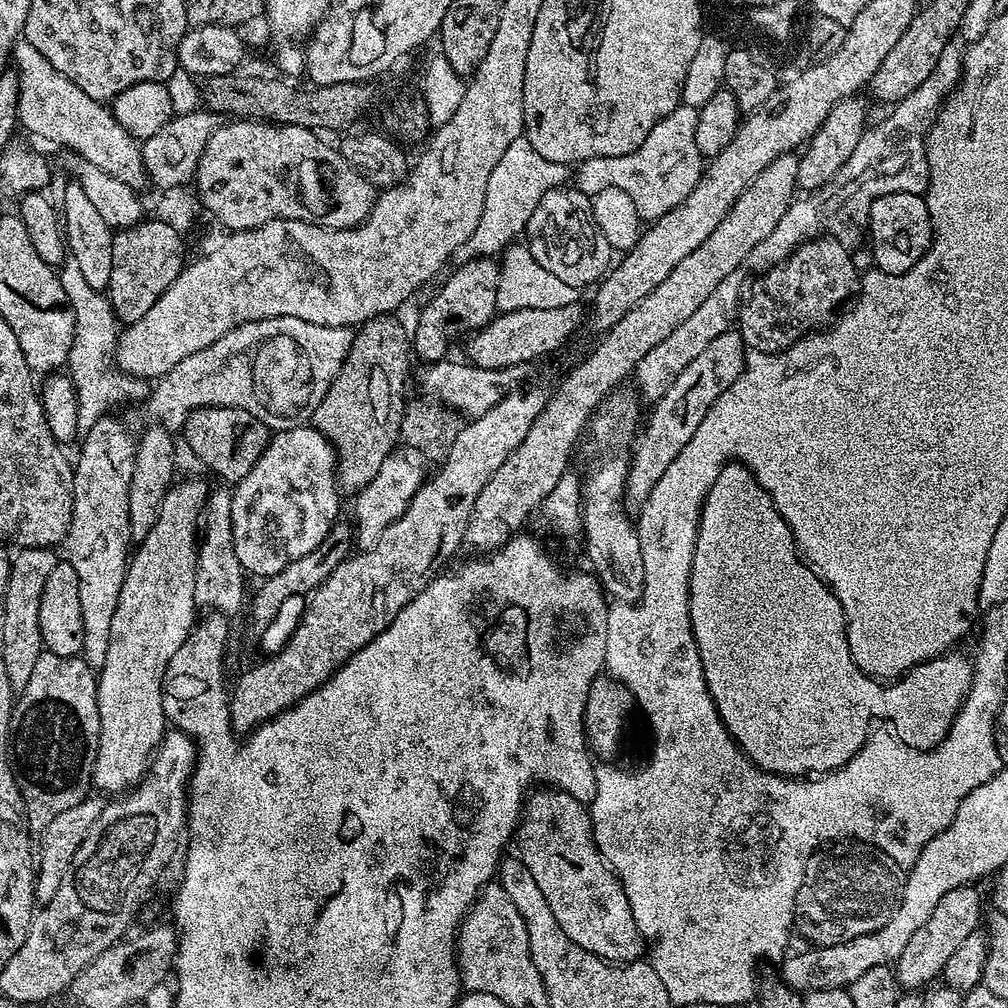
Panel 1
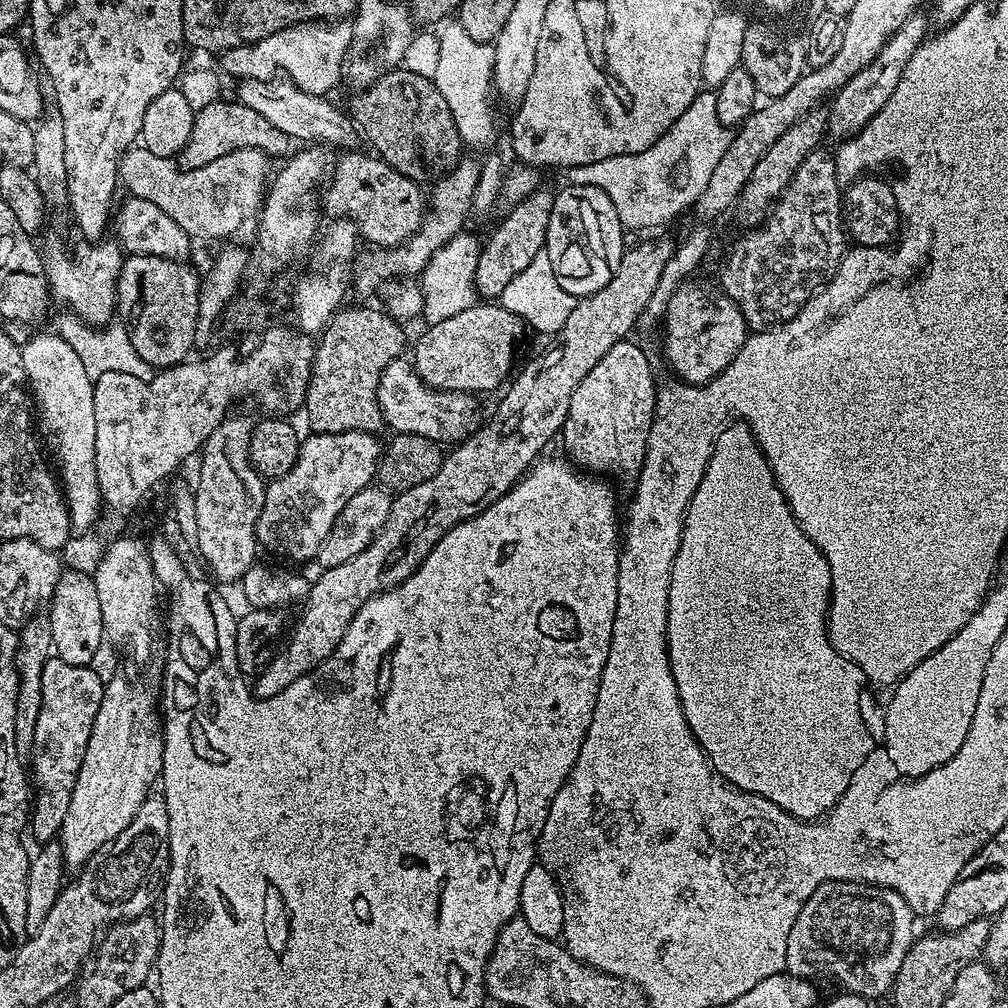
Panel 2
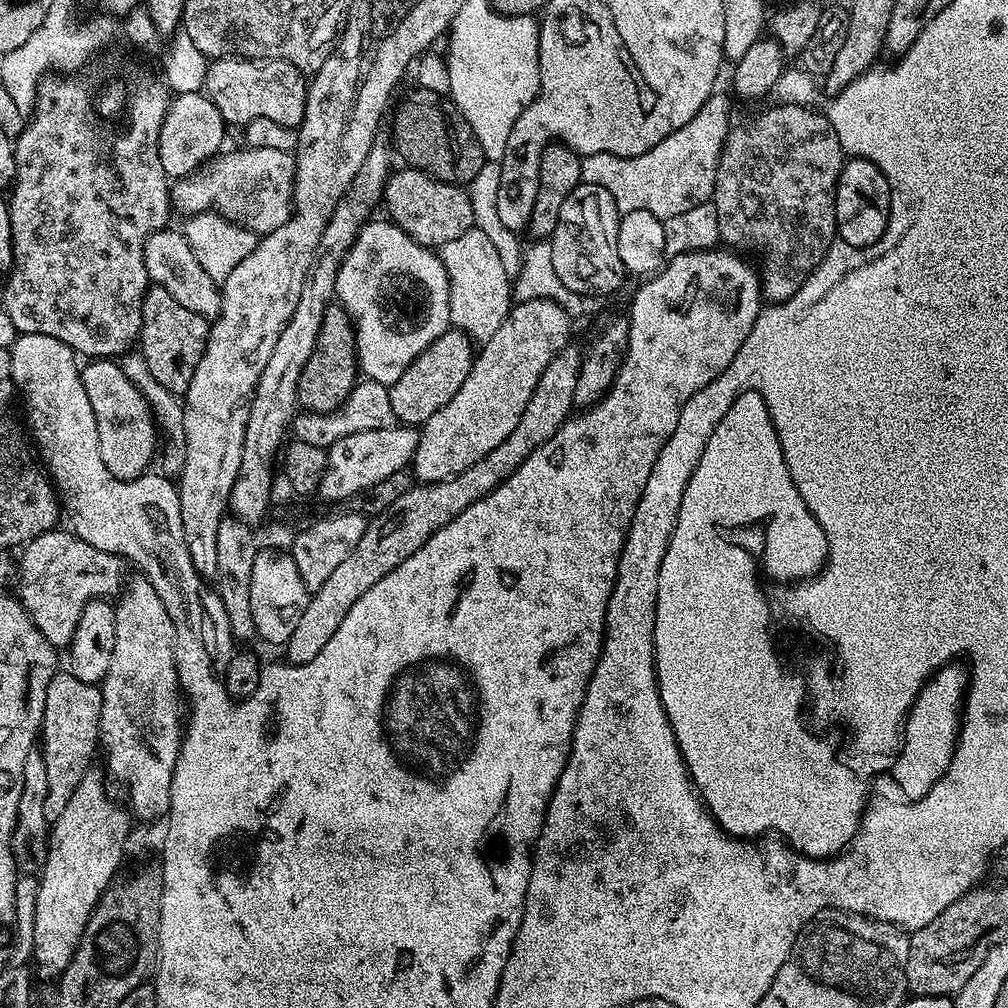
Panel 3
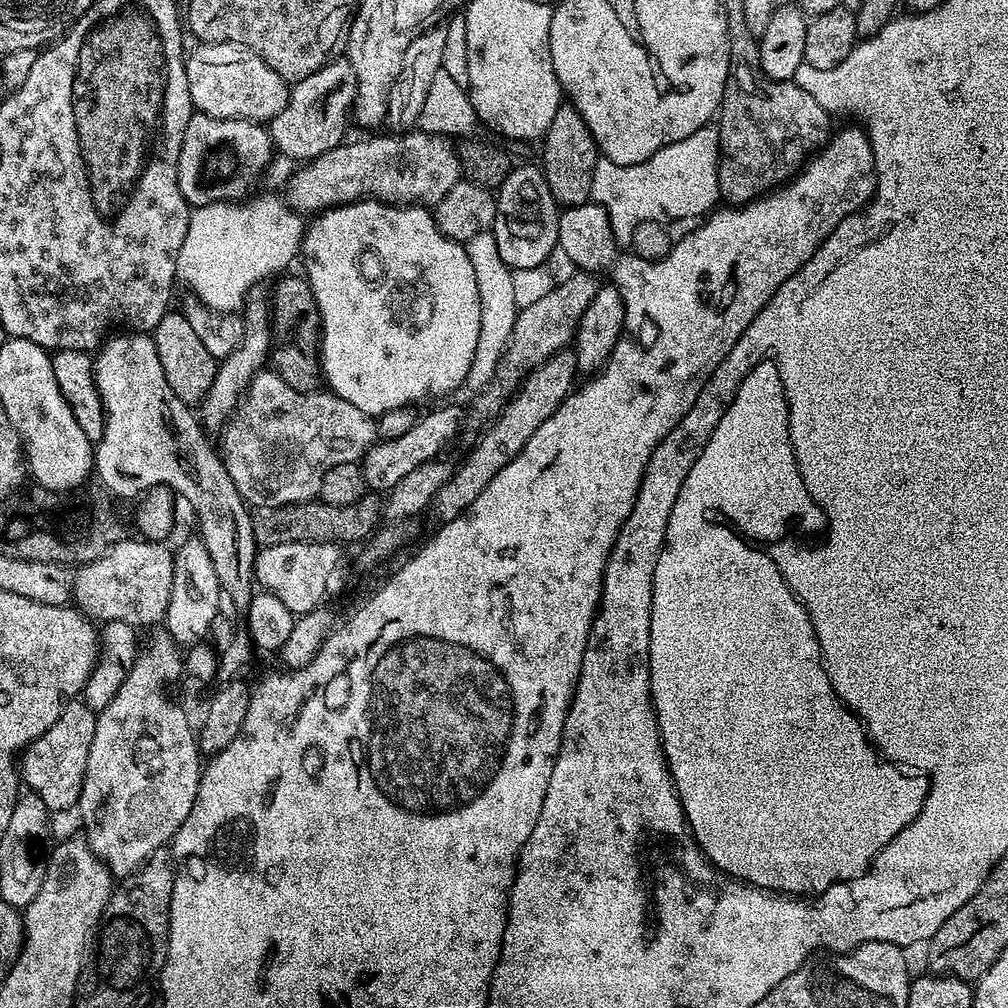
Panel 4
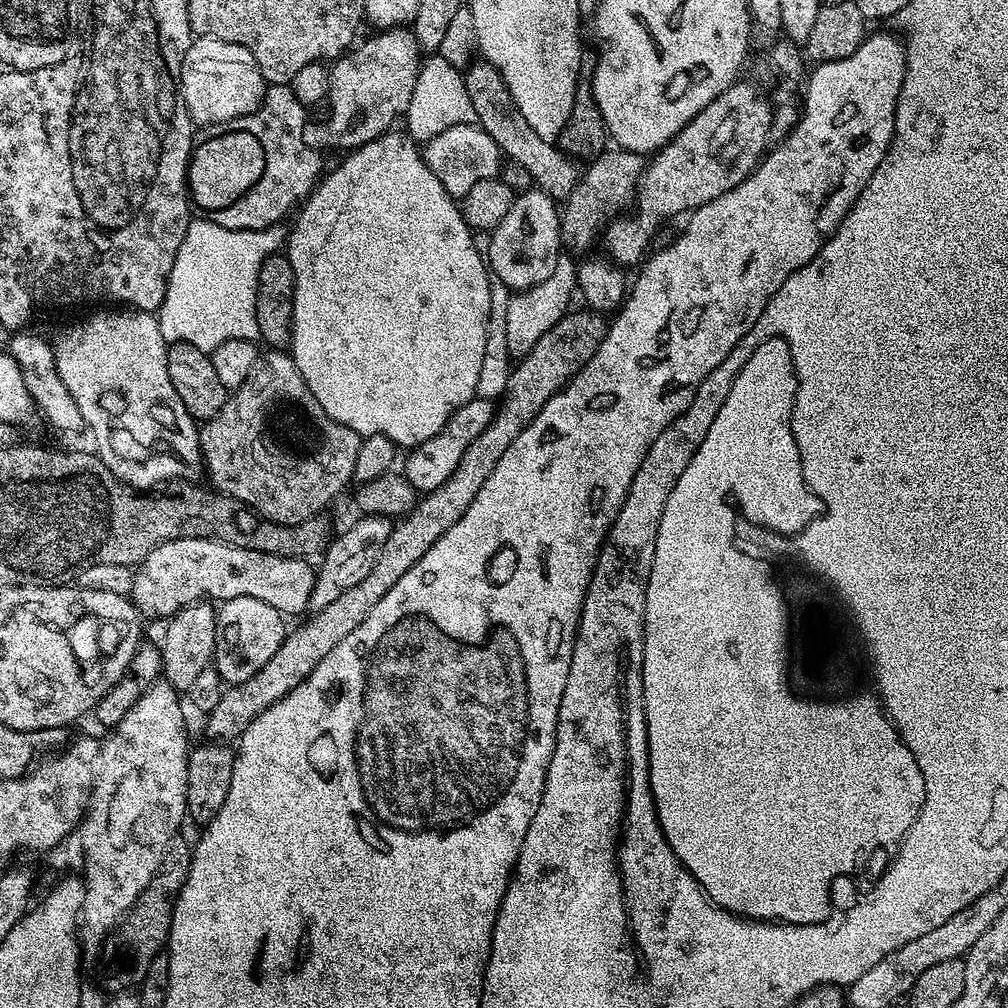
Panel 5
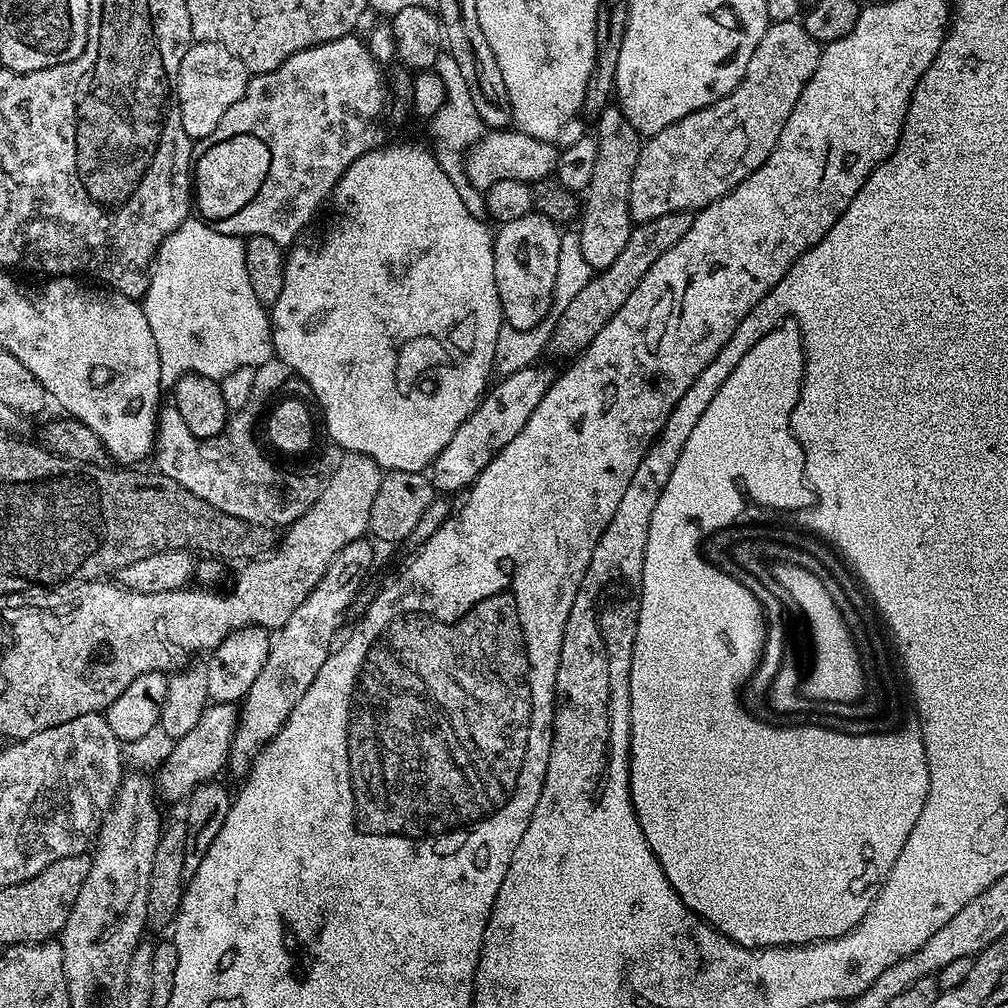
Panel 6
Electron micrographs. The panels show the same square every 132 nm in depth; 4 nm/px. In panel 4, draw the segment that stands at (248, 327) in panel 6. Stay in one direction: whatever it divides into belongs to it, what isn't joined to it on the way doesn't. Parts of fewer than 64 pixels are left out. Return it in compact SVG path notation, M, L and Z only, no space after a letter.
M254 196L243 202L219 200L213 204L202 204L193 207L188 213L186 242L182 242L182 250L178 254L176 274L182 284L192 291L189 293L213 312L239 313L246 303L247 292L251 290L252 284L266 279L274 272L283 273L287 269L284 267L295 256L297 259L301 255L306 231L305 217L289 208L281 197L279 200L276 196Z

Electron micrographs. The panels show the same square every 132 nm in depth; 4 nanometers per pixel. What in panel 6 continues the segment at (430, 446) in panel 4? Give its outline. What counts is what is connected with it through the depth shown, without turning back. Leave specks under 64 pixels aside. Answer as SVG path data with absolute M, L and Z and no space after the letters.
M533 366L526 370L518 370L518 374L503 377L499 381L501 384L496 389L493 387L481 400L474 410L474 414L470 414L470 418L466 418L466 422L462 422L462 426L458 426L454 438L450 438L450 442L446 442L446 446L436 455L430 465L430 479L435 485L437 493L448 494L444 492L460 491L460 493L463 493L479 478L482 470L486 470L486 466L492 461L492 457L502 451L507 444L514 442L514 438L522 430L522 426L526 426L526 422L530 422L530 414L534 414L538 402L542 402L542 398L548 393L548 387L552 385L553 373L550 374L546 369L540 367Z

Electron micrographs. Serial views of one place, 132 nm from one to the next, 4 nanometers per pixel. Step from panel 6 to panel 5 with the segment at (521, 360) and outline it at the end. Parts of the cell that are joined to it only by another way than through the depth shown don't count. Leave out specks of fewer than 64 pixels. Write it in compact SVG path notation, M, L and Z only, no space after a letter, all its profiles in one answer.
M562 254L558 262L554 262L554 270L546 277L546 282L538 282L532 288L525 288L510 296L506 310L506 344L512 358L530 354L530 350L534 350L534 342L538 342L538 338L542 338L550 326L568 315L573 307L572 295L575 297L578 292L577 267L577 261L571 255Z

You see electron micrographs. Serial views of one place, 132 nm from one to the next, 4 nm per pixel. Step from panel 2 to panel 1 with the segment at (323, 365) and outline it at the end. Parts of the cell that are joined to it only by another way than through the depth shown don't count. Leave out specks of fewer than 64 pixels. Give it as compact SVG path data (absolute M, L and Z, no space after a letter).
M392 314L376 316L359 325L353 335L352 348L346 354L344 364L332 379L330 390L326 390L326 398L318 402L318 410L314 410L310 421L311 427L317 428L329 440L336 450L336 475L338 484L345 493L355 494L378 474L382 462L397 447L400 440L402 414L406 407L404 396L404 379L408 376L408 352L410 356L410 332L396 321Z

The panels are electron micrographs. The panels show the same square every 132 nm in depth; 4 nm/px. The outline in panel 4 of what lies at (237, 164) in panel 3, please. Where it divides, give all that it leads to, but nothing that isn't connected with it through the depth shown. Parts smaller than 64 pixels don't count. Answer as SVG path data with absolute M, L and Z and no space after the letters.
M413 130L403 134L387 134L388 136L376 136L380 134L372 134L369 140L352 140L340 144L334 150L326 150L326 154L322 154L318 158L314 158L311 162L305 163L292 177L288 180L288 196L286 195L286 203L289 208L293 208L295 212L301 214L319 214L326 208L334 208L337 204L350 204L354 200L362 200L371 198L373 200L382 200L390 204L398 204L401 206L434 206L438 202L442 202L442 198L446 198L446 194L450 194L450 190L462 178L462 165L460 162L460 153L457 145L447 135L438 133L428 133L421 130Z

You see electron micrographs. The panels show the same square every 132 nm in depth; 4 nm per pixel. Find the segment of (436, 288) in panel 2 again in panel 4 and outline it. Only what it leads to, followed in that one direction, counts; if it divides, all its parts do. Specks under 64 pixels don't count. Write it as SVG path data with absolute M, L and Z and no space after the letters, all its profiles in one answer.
M489 230L482 234L476 234L474 238L465 243L465 248L471 265L474 266L475 282L478 285L480 324L474 360L471 362L470 370L467 371L464 386L465 389L468 388L472 391L472 394L478 394L490 385L491 380L496 375L497 366L504 355L504 348L513 332L519 308L511 285L512 271L502 262L497 240L492 232Z

